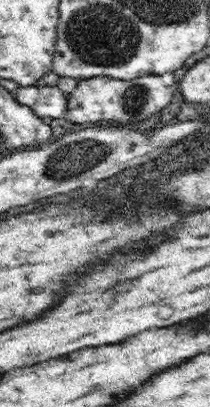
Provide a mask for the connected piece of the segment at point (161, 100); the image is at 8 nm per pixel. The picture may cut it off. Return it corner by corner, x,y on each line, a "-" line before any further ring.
107,75
80,79
77,89
69,94
71,97
69,97
66,117
71,123
97,123
97,121
103,121
103,123
141,123
171,103
173,89
167,87
161,79
161,75
146,75
130,80
113,79

